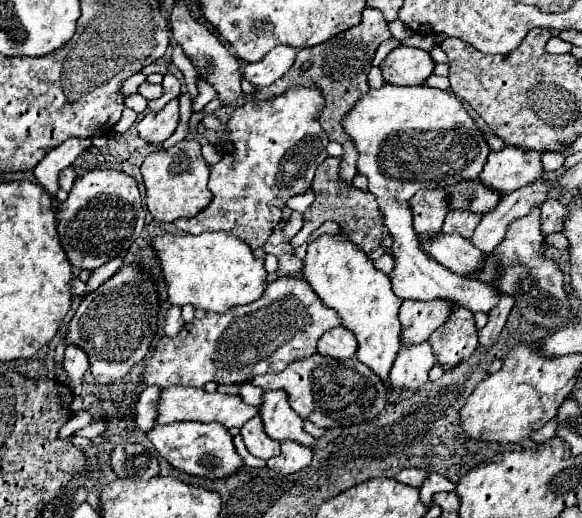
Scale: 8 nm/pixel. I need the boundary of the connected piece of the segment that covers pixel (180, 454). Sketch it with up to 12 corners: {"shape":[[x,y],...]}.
{"shape":[[175,421],[147,437],[191,475],[221,479],[243,467],[219,423]]}

